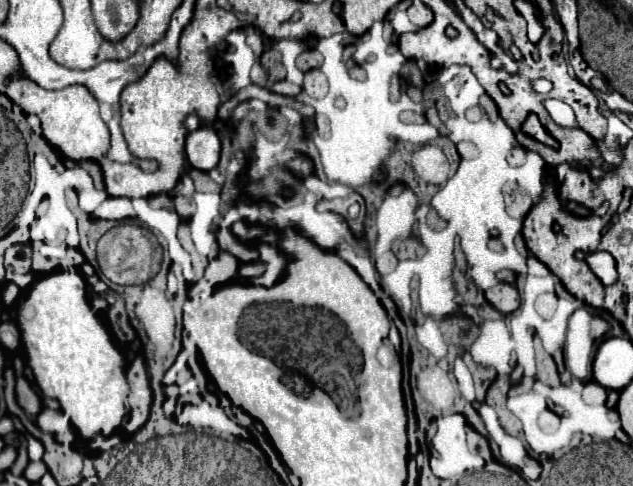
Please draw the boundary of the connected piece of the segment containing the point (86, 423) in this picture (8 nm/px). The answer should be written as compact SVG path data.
M65 270L35 282L19 306L17 322L37 386L45 396L59 400L77 432L91 440L99 432L109 436L119 428L129 394L125 358L113 344L107 326L91 310L85 278Z

